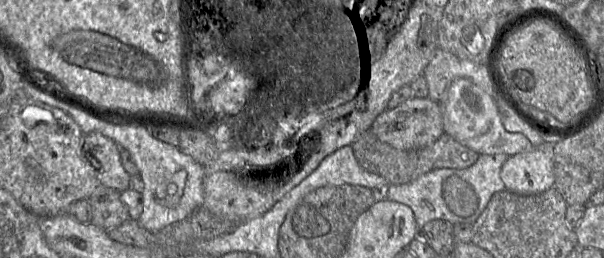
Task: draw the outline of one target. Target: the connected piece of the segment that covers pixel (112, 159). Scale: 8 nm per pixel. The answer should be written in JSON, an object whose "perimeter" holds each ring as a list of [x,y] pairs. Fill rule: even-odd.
{"perimeter":[[[99,132],[83,135],[83,151],[97,172],[98,182],[119,193],[130,188],[131,176],[121,163],[121,148]]]}

